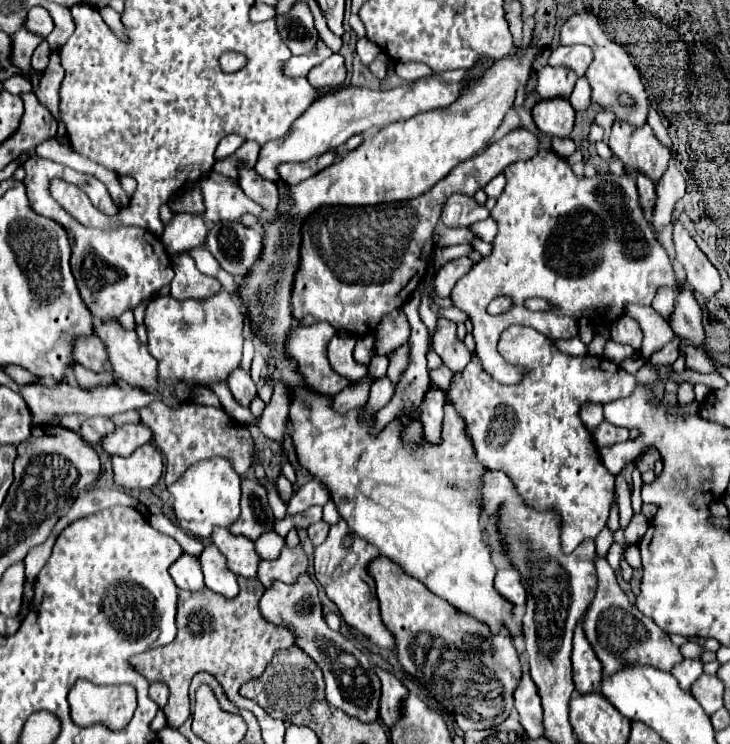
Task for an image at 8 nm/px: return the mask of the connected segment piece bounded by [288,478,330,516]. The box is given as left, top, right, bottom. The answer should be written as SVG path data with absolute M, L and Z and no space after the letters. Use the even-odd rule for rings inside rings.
M310 480L304 486L298 488L298 492L294 494L294 498L288 504L288 516L306 512L310 506L324 506L330 500L330 494L326 492L326 488L318 482L318 480Z

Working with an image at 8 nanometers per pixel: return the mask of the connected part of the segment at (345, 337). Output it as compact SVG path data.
M338 332L328 344L328 360L334 372L348 380L360 380L368 376L368 366L360 364L354 358L354 346L356 346L356 336L348 332Z

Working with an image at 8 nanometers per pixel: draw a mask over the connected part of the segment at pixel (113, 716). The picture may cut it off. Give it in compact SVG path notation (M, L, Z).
M78 680L68 694L68 702L78 726L104 722L110 728L124 728L136 710L136 692L130 684L98 686Z

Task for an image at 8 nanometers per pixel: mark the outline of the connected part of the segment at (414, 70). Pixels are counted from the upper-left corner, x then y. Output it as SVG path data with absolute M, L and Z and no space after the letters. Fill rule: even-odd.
M398 62L396 64L396 74L406 82L414 82L414 80L418 80L422 76L430 76L432 70L428 66L424 66L424 64L416 64L416 62L410 62L410 64L400 64Z

